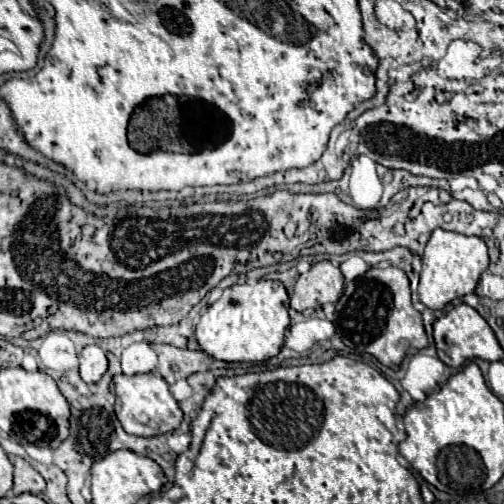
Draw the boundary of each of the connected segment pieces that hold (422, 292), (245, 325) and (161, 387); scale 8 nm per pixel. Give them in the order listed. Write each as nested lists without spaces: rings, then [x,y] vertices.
[[[436,228],[422,254],[422,272],[418,284],[420,302],[430,310],[442,310],[452,300],[458,300],[474,292],[480,274],[486,268],[488,268],[488,252],[482,238]]]
[[[258,280],[254,284],[234,284],[222,298],[208,306],[196,324],[200,348],[224,362],[260,362],[276,356],[284,344],[284,332],[290,326],[288,294],[282,282]]]
[[[116,374],[114,378],[114,392],[116,392],[116,416],[122,424],[122,428],[134,436],[156,436],[164,432],[172,432],[182,422],[182,410],[174,396],[170,394],[170,388],[162,376],[156,374]]]

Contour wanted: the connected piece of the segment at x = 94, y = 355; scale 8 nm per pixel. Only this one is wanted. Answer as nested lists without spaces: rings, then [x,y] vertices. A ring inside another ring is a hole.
[[[86,346],[80,352],[80,376],[84,382],[94,384],[102,378],[102,374],[108,368],[108,360],[102,348],[98,346]]]

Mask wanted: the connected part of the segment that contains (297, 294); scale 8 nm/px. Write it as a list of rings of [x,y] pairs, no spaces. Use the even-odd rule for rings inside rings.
[[[316,262],[306,274],[294,284],[294,296],[290,298],[290,306],[298,312],[306,308],[318,308],[326,302],[336,302],[344,288],[344,276],[338,266],[330,262]]]

